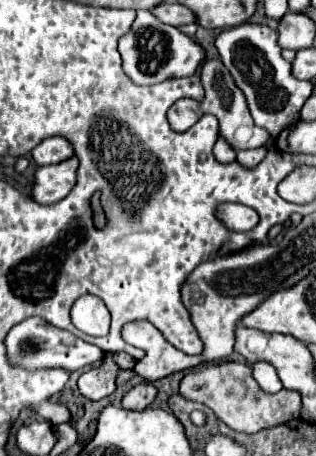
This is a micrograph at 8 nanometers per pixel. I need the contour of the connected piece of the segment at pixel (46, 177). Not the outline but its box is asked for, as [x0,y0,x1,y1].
[32,157,78,203]

